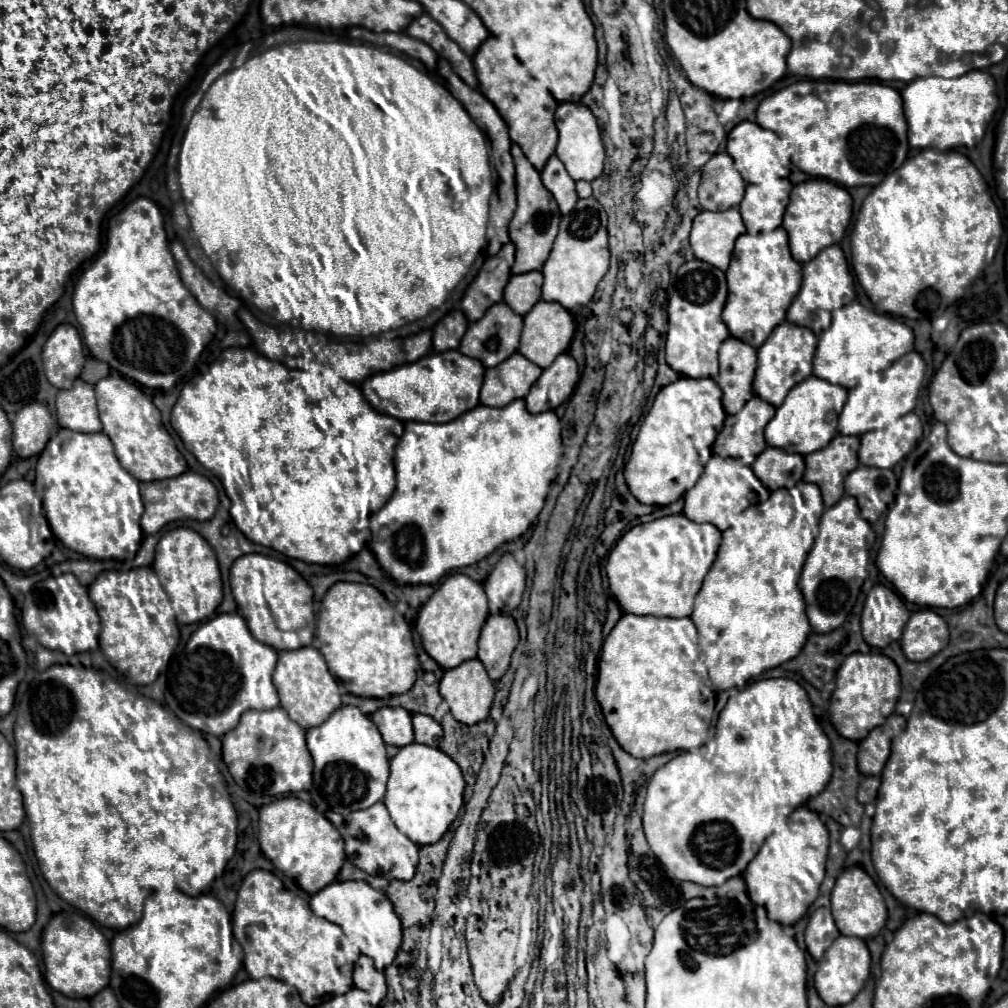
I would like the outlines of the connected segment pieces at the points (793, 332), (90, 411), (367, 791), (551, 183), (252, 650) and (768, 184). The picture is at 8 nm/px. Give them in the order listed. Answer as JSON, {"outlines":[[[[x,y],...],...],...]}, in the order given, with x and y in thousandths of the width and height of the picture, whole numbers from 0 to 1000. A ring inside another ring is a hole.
{"outlines":[[[[782,318],[774,320],[764,330],[760,340],[752,346],[752,366],[748,374],[748,390],[754,396],[772,404],[790,380],[796,380],[800,374],[806,372],[806,354],[810,348],[810,340],[812,336],[806,328],[802,328],[802,324],[790,324],[788,320],[782,320]]],[[[75,376],[71,386],[58,388],[56,412],[58,420],[65,426],[79,430],[101,428],[101,420],[97,416],[97,406],[95,406],[93,384],[81,376]]],[[[339,699],[333,703],[325,715],[304,725],[304,737],[312,753],[312,781],[308,783],[308,789],[317,807],[333,805],[343,809],[365,803],[381,793],[385,775],[383,739],[369,713],[355,701]]],[[[548,154],[542,162],[542,166],[538,170],[538,182],[550,193],[558,213],[562,213],[569,207],[569,203],[573,199],[573,193],[569,188],[569,178],[563,174],[562,166],[558,164],[558,160],[552,154]]],[[[220,608],[206,614],[190,628],[181,654],[167,662],[165,699],[179,715],[200,727],[220,731],[234,721],[244,703],[272,703],[276,688],[270,680],[270,666],[276,648],[254,636],[238,608]]],[[[774,176],[760,178],[756,182],[744,182],[740,186],[738,197],[732,203],[740,227],[744,231],[752,231],[752,229],[768,229],[770,225],[774,225],[774,217],[778,215],[778,205],[782,203],[784,188],[786,188],[784,178],[774,178]]]]}

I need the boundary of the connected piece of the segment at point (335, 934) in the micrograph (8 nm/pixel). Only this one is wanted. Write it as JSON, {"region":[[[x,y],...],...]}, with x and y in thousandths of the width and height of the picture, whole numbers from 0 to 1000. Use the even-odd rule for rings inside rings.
{"region":[[[254,862],[242,870],[230,906],[230,924],[242,941],[242,959],[247,969],[272,969],[294,979],[306,999],[337,989],[351,977],[349,961],[357,949],[357,939],[342,936],[341,924],[335,918],[313,910],[306,902],[306,894],[284,882],[268,864]],[[254,918],[260,920],[260,926],[246,930],[246,924]]]}

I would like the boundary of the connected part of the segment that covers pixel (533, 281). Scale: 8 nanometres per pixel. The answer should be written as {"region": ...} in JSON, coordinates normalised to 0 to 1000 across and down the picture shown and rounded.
{"region":[[[536,269],[508,273],[500,287],[500,299],[514,313],[522,313],[536,299],[536,285],[538,285]]]}

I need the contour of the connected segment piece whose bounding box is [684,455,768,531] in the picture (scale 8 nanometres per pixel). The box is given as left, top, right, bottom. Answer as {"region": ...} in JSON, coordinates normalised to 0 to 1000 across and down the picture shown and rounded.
{"region":[[[706,451],[706,455],[700,459],[698,469],[696,469],[696,473],[692,475],[690,483],[687,483],[687,485],[679,491],[679,497],[681,497],[681,499],[679,499],[679,511],[681,511],[683,515],[690,517],[690,519],[706,519],[706,521],[710,521],[714,527],[718,527],[718,525],[724,523],[724,515],[726,515],[726,513],[734,511],[740,503],[744,503],[744,501],[750,499],[750,497],[744,499],[744,495],[742,495],[742,489],[746,487],[744,483],[750,487],[750,491],[746,489],[746,493],[748,493],[750,497],[752,497],[752,487],[758,487],[758,495],[762,493],[762,487],[760,487],[760,485],[756,483],[756,479],[748,473],[748,468],[743,462],[736,461],[736,459],[730,457],[730,455],[718,455],[718,453],[714,453],[714,451]]]}

